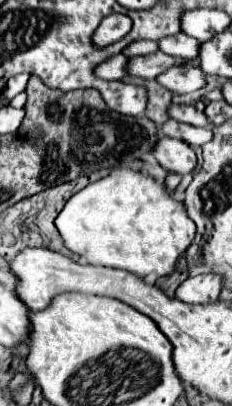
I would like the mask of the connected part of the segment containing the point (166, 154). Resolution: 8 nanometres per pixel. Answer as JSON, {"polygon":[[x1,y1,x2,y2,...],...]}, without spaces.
{"polygon":[[158,133,158,141,152,149,152,155,166,171,174,171,180,175,190,173,196,167,194,149,186,141,174,139,174,137,168,137,162,133]]}

